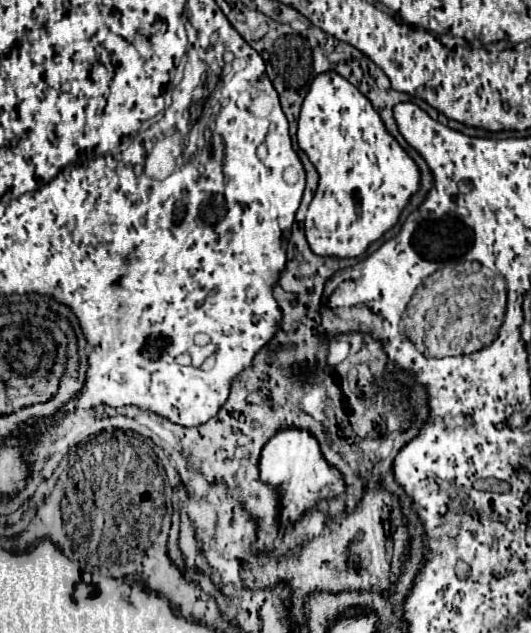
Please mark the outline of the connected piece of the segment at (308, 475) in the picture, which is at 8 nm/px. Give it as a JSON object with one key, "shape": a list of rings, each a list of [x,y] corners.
{"shape":[[[296,429],[280,431],[266,443],[260,457],[260,479],[268,485],[278,485],[278,491],[282,495],[282,507],[284,507],[282,521],[286,525],[296,521],[304,513],[304,509],[320,501],[320,487],[328,485],[330,495],[338,495],[344,491],[342,477],[338,475],[338,471],[326,465],[326,461],[320,455],[316,439],[310,433],[296,431]]]}

